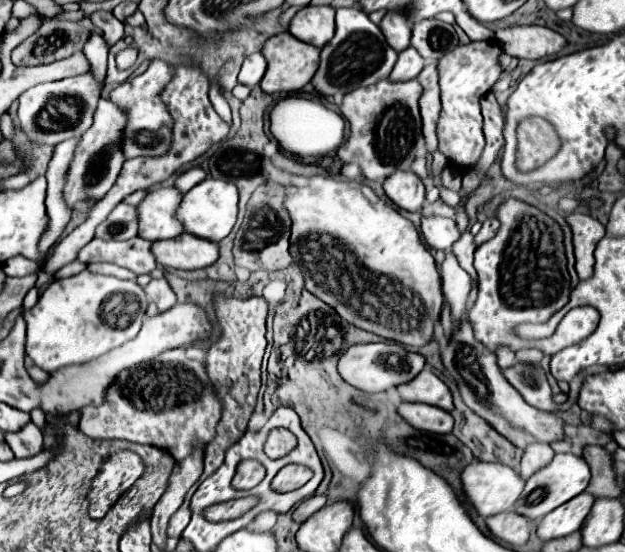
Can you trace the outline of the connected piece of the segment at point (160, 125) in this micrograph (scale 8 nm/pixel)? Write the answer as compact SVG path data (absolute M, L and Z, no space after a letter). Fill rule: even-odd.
M153 60L143 74L131 76L127 82L119 84L109 92L109 100L117 104L127 118L121 136L121 152L125 160L135 156L155 156L167 152L167 146L171 144L171 116L165 104L159 100L159 92L163 90L163 84L167 84L169 78L171 78L171 66ZM141 130L149 130L149 132L141 132Z

